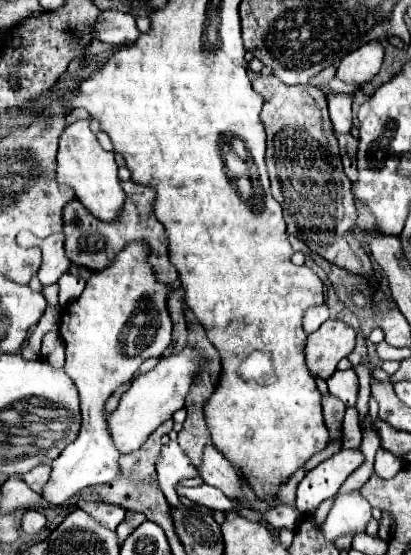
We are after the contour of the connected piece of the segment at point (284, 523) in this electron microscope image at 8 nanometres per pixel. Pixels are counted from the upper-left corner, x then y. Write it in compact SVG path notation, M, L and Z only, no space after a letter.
M283 504L277 505L264 514L246 510L246 508L242 508L240 514L248 520L265 520L276 529L285 527L290 530L295 530L302 518L302 514L295 507Z

